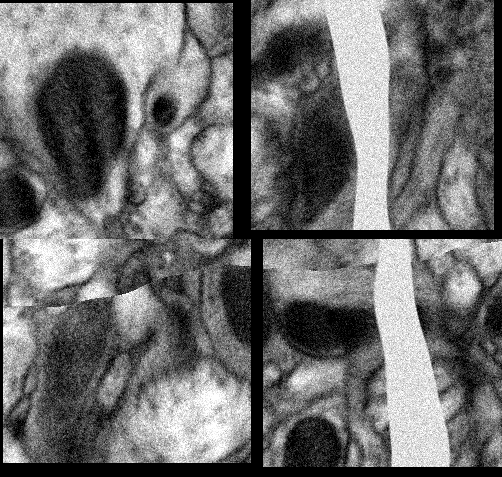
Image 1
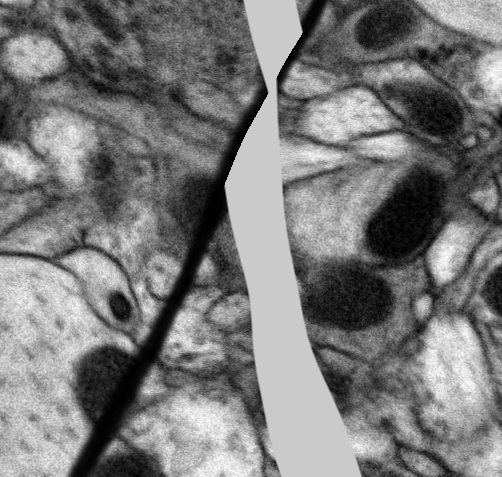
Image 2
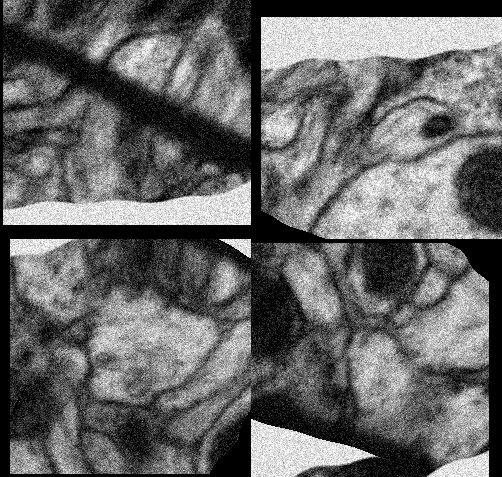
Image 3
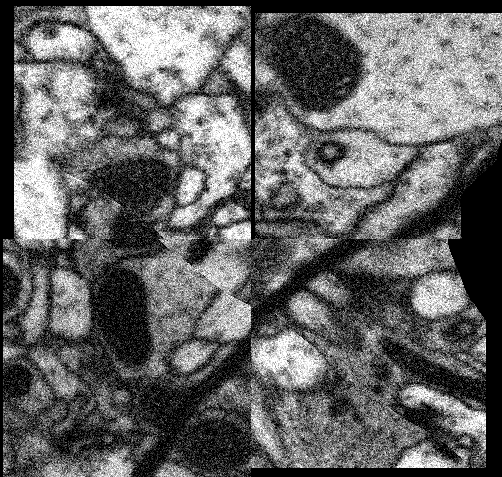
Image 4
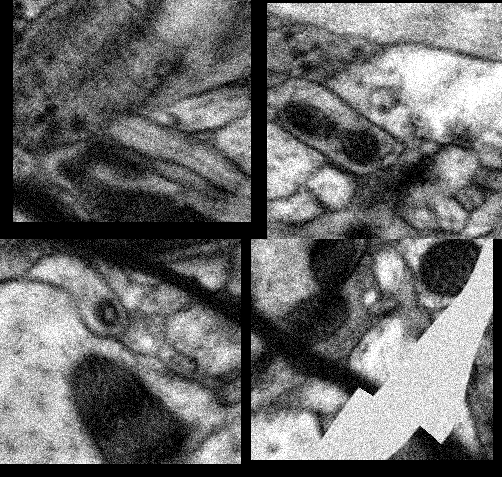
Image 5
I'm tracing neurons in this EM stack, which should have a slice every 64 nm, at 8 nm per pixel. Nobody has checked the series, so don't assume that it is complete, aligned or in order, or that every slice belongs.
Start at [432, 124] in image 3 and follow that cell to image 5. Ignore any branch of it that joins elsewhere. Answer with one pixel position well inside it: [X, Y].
[101, 311]

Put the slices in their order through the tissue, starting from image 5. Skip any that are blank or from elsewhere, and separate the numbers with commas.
5, 1, 2, 4, 3

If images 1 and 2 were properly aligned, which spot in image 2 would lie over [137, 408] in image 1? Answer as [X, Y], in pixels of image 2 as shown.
[440, 441]

